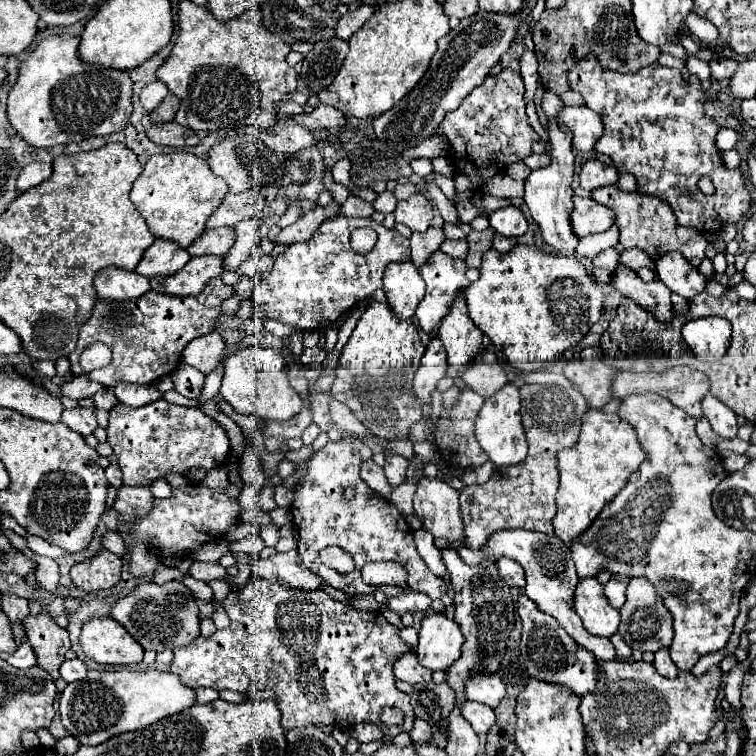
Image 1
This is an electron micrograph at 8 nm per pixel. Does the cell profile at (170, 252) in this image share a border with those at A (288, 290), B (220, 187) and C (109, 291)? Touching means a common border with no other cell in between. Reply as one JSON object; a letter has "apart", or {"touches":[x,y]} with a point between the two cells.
{"A":"apart","B":{"touches":[170,241]},"C":{"touches":[141,274]}}

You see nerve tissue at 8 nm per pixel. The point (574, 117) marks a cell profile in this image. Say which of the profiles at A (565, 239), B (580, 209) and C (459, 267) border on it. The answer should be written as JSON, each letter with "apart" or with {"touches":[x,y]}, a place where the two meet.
{"A":{"touches":[567,131]},"B":"apart","C":"apart"}

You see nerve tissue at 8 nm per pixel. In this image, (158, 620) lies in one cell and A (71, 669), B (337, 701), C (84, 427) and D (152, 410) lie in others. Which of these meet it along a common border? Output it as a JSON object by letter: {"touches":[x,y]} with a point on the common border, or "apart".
{"A":"apart","B":{"touches":[186,644]},"C":"apart","D":"apart"}

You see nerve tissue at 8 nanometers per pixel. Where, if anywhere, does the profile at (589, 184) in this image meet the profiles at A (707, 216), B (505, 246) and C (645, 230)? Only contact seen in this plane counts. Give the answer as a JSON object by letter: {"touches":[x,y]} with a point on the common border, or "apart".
{"A":{"touches":[616,168]},"B":"apart","C":{"touches":[603,186]}}

